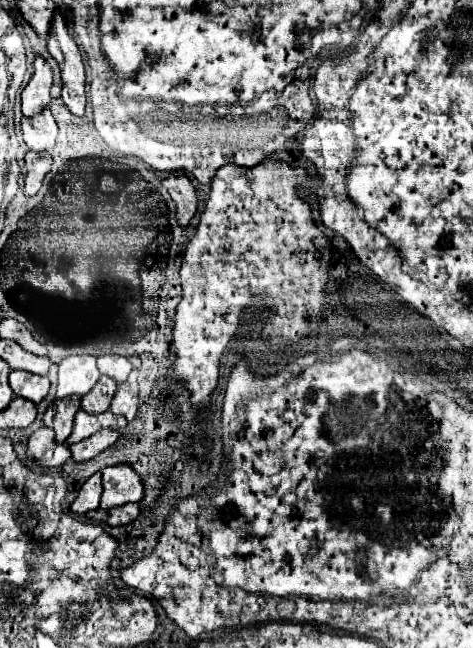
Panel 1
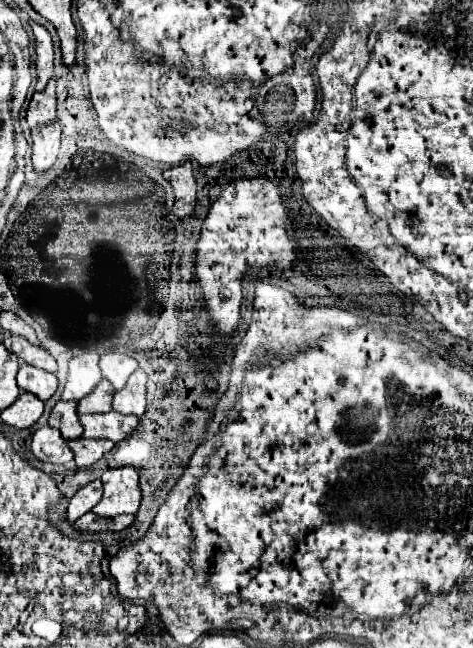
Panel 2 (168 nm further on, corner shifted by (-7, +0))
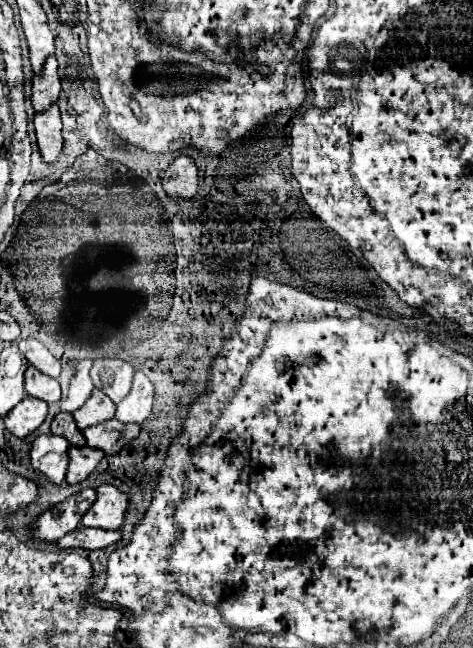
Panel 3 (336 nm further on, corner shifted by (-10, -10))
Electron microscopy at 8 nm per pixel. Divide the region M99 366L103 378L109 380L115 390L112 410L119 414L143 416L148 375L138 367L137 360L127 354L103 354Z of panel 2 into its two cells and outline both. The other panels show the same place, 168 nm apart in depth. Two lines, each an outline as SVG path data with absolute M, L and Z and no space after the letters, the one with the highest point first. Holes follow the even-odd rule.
M103 354L99 366L103 378L109 380L115 391L119 391L124 388L132 372L137 370L138 363L127 354Z
M137 367L132 372L124 388L115 391L112 399L112 410L119 414L143 416L146 411L146 387L148 375L143 369Z

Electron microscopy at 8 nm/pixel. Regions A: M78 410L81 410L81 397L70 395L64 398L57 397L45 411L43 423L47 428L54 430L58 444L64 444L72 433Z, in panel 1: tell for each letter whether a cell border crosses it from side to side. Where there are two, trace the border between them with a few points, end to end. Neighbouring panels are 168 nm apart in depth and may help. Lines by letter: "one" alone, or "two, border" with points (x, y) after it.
A: one

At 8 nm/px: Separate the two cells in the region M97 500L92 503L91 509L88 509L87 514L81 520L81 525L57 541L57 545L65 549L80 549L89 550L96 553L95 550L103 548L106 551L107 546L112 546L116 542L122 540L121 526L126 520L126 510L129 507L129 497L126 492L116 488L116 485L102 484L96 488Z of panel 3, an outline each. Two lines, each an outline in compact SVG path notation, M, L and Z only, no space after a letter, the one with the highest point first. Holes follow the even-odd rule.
M102 484L96 488L97 500L81 520L81 526L102 530L119 530L126 520L129 497L116 485Z
M79 525L71 534L67 534L57 541L57 545L65 549L89 550L96 553L95 550L103 548L106 551L107 546L112 546L122 540L121 530L102 530L89 528Z

